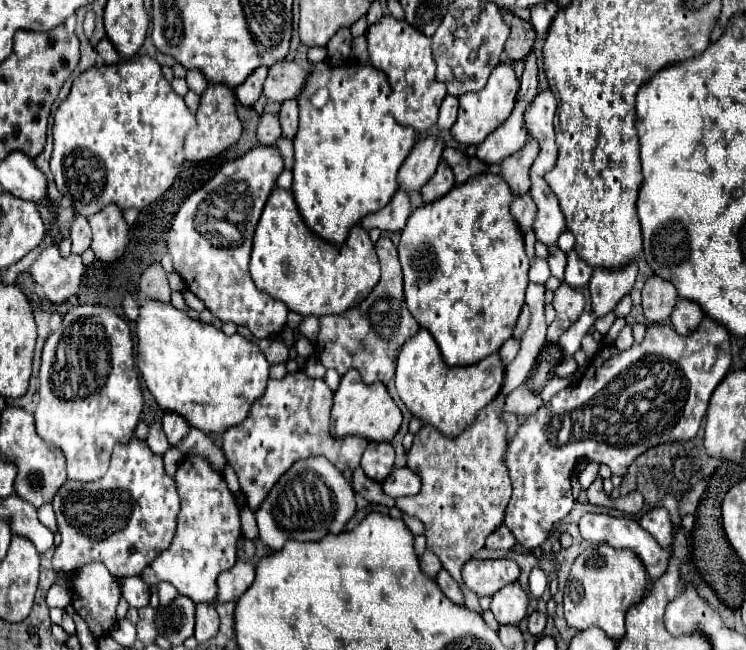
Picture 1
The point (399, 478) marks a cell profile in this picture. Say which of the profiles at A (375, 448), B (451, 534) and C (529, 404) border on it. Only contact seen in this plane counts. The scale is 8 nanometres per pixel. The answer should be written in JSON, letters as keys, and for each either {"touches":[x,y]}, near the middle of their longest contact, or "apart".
{"A":{"touches":[388,475]},"B":{"touches":[420,480]},"C":"apart"}

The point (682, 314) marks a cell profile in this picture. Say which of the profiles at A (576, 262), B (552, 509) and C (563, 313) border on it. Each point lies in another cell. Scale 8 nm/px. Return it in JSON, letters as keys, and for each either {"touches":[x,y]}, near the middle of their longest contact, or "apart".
{"A":"apart","B":{"touches":[684,334]},"C":"apart"}

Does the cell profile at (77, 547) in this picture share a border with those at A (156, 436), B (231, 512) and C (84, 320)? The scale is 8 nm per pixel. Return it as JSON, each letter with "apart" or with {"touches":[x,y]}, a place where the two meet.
{"A":{"touches":[151,450]},"B":{"touches":[174,531]},"C":{"touches":[109,461]}}

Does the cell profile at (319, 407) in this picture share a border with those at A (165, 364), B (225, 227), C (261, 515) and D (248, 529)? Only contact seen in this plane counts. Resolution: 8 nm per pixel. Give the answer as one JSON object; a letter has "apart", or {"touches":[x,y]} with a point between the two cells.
{"A":{"touches":[247,412]},"B":"apart","C":{"touches":[291,466]},"D":{"touches":[249,508]}}

